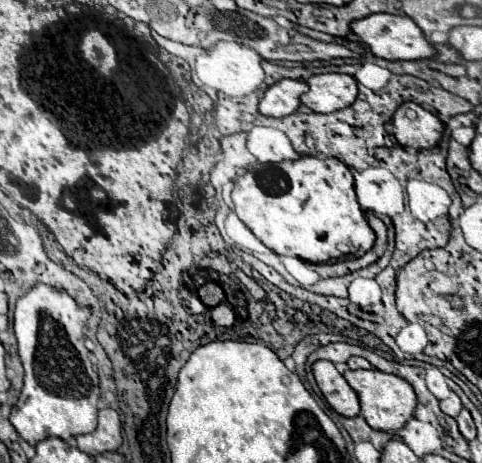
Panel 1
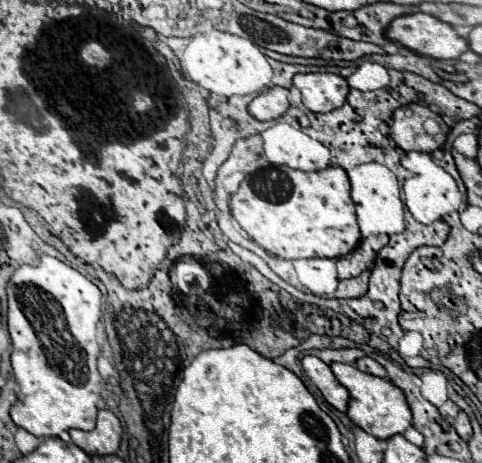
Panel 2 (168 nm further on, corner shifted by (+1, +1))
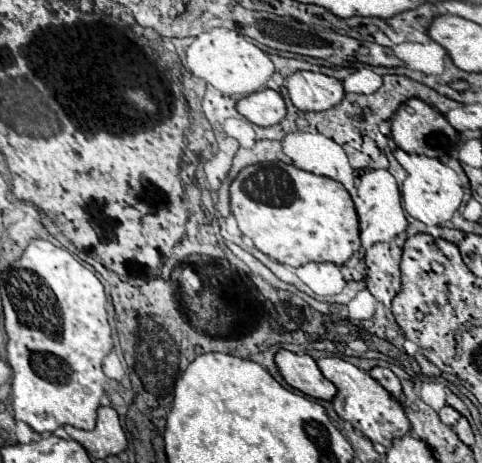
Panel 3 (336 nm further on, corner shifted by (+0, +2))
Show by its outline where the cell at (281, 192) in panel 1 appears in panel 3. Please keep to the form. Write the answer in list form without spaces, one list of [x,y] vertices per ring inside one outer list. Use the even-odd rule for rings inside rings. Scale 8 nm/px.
[[[266,162],[244,168],[230,184],[230,208],[244,236],[266,256],[288,266],[304,266],[308,262],[332,262],[342,266],[360,250],[360,230],[354,202],[348,190],[332,178],[322,178],[286,162]]]

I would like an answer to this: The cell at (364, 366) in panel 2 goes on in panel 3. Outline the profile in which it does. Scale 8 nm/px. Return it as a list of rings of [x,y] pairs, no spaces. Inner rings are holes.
[[[374,368],[374,370],[370,370],[370,376],[374,380],[378,380],[390,392],[390,396],[394,400],[398,400],[398,402],[402,400],[402,386],[400,386],[400,380],[394,376],[392,370],[388,370],[388,368]]]

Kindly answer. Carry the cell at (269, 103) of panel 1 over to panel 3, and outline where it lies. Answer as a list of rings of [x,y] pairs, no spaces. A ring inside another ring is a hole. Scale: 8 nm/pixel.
[[[260,90],[236,102],[236,110],[256,126],[268,128],[286,116],[286,106],[276,90]]]

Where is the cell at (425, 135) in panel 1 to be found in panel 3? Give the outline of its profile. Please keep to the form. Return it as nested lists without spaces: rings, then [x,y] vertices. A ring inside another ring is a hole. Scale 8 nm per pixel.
[[[410,98],[396,110],[392,118],[392,140],[400,150],[408,154],[424,154],[430,158],[440,158],[456,148],[458,132],[448,124],[448,120],[438,110],[434,110],[420,98]]]

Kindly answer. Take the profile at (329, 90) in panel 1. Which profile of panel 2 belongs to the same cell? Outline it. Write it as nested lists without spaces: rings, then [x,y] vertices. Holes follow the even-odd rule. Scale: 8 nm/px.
[[[299,73],[293,85],[303,95],[303,105],[313,113],[329,113],[341,107],[349,95],[347,79],[333,73]]]

